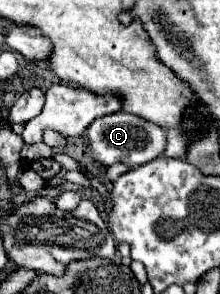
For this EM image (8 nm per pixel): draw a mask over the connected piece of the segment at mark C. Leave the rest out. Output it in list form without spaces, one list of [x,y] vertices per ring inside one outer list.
[[[115,112],[97,118],[85,132],[83,140],[87,142],[87,148],[91,156],[101,164],[101,166],[111,166],[115,162],[121,162],[125,166],[141,166],[145,162],[151,162],[157,158],[167,142],[165,130],[127,112]]]

